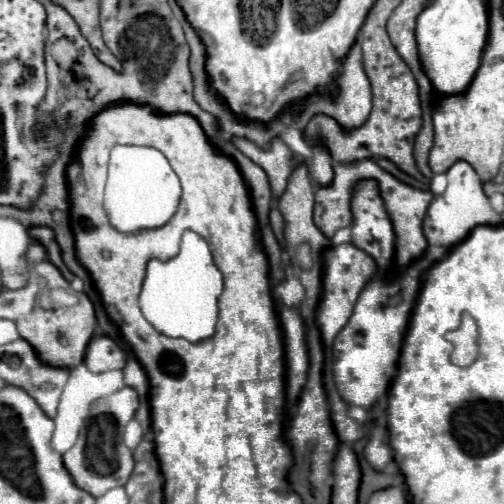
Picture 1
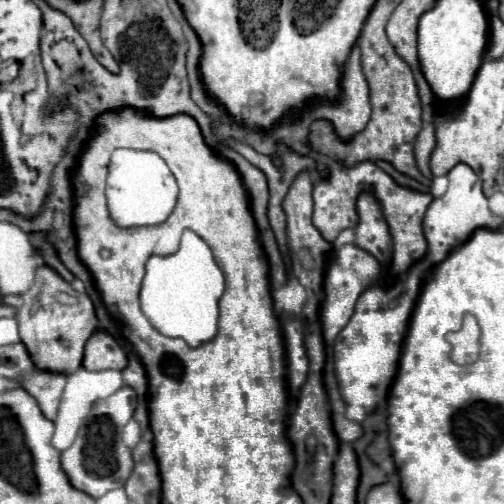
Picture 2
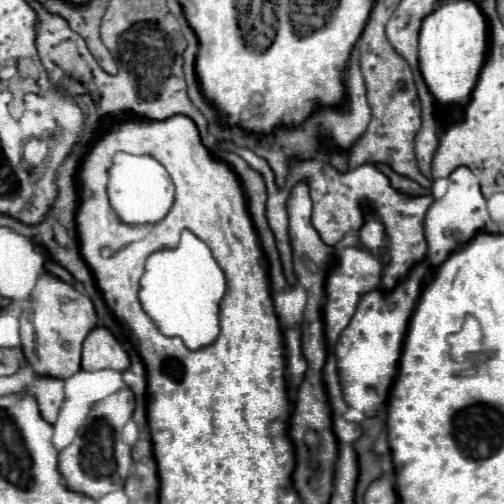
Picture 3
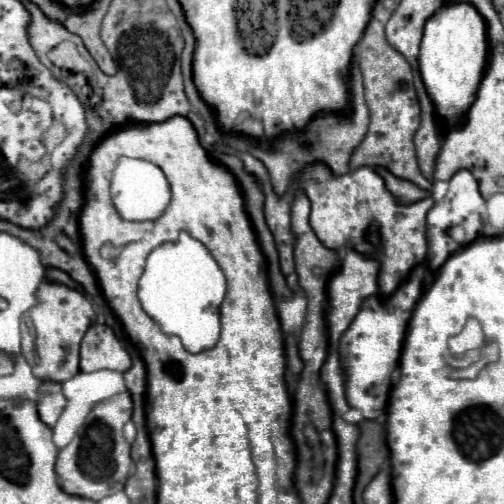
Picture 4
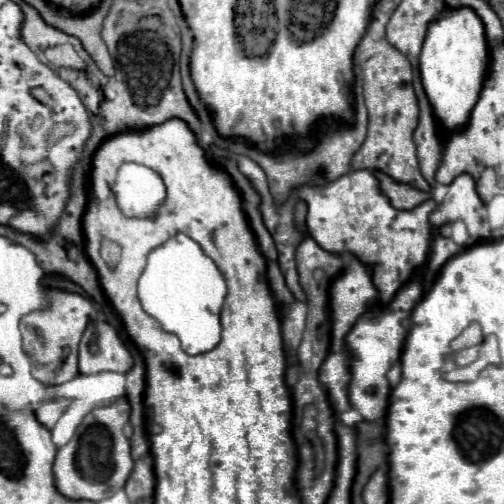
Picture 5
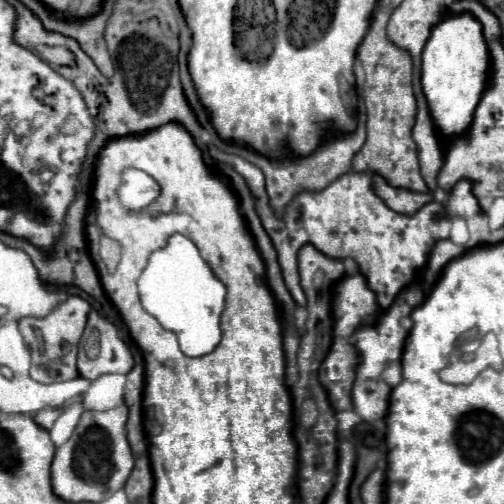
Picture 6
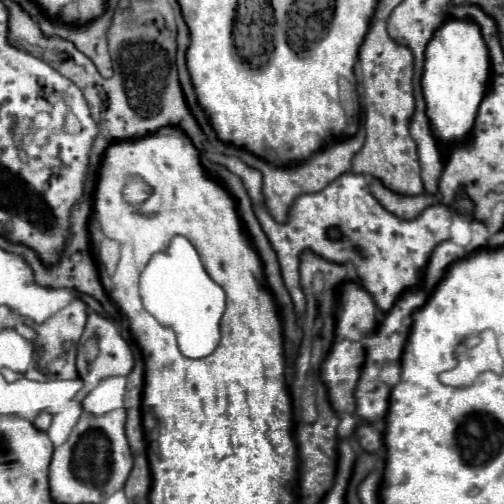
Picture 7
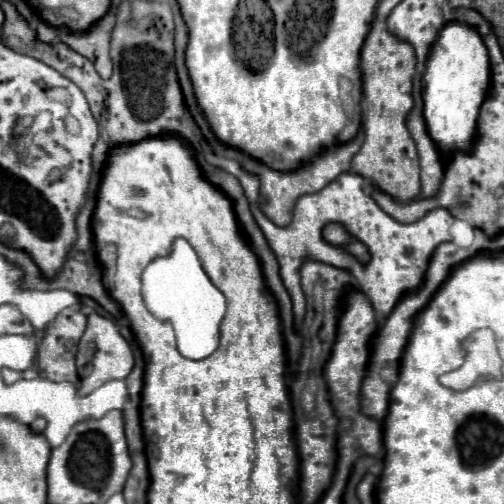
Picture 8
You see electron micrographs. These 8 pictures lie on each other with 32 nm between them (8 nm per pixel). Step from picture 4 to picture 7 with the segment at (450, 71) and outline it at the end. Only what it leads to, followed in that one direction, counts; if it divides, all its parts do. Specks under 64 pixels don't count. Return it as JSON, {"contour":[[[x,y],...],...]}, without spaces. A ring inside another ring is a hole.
{"contour":[[[444,20],[426,46],[422,74],[422,92],[426,98],[426,112],[432,124],[432,132],[444,144],[468,138],[472,120],[476,118],[476,108],[480,106],[480,100],[488,88],[488,76],[490,60],[480,26],[470,20]]]}

